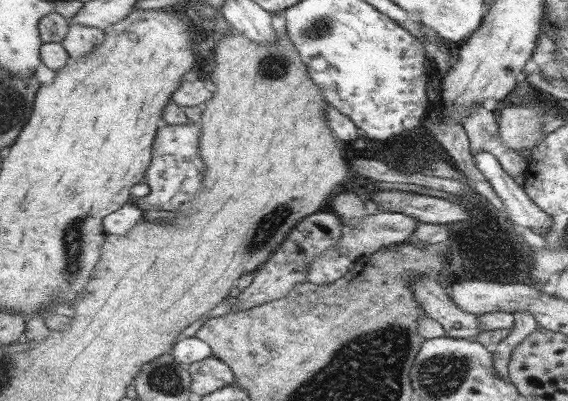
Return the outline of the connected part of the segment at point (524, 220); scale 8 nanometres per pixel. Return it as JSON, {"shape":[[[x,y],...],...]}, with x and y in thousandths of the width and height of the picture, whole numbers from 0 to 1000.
{"shape":[[[842,377],[831,394],[864,476],[884,501],[886,526],[896,534],[893,551],[900,549],[907,561],[947,586],[960,586],[968,569],[970,544],[928,491],[917,461],[886,426],[877,397],[856,377]]]}

